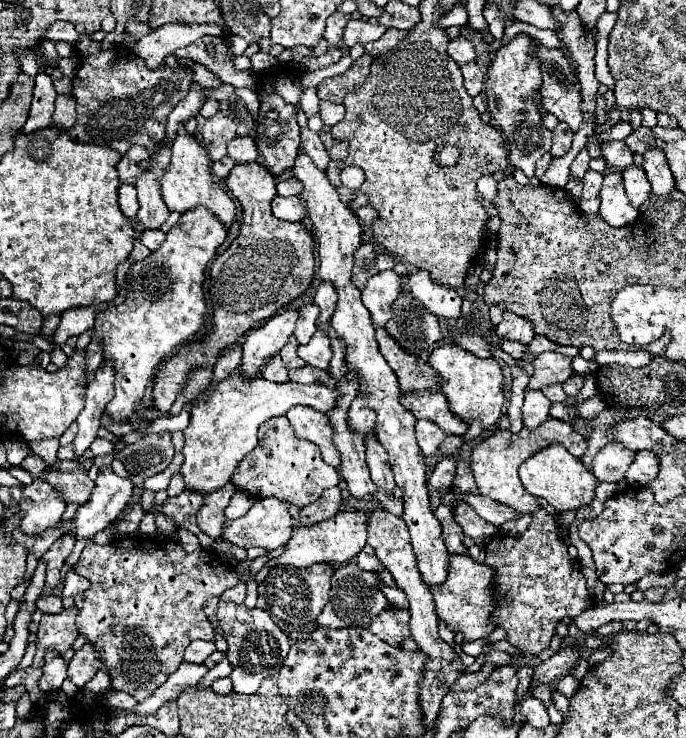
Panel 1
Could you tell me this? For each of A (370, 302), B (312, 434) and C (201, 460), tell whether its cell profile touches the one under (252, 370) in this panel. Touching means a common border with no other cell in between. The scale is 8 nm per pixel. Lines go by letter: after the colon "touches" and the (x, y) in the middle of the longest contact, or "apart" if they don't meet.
A: apart
B: apart
C: touches (245, 376)

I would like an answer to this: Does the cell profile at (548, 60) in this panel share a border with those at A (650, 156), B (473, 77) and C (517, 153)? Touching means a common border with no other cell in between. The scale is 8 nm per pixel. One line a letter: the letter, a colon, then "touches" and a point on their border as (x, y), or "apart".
A: apart
B: apart
C: touches (540, 64)

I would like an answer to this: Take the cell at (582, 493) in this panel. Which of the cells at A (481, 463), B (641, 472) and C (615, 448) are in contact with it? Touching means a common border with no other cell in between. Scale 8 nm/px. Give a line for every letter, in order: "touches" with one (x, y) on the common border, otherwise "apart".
A: touches (536, 453)
B: apart
C: touches (594, 475)

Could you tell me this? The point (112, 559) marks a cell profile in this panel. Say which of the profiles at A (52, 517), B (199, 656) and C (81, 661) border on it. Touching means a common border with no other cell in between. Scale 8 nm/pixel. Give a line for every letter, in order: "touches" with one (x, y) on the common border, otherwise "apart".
A: apart
B: touches (192, 641)
C: touches (99, 651)

